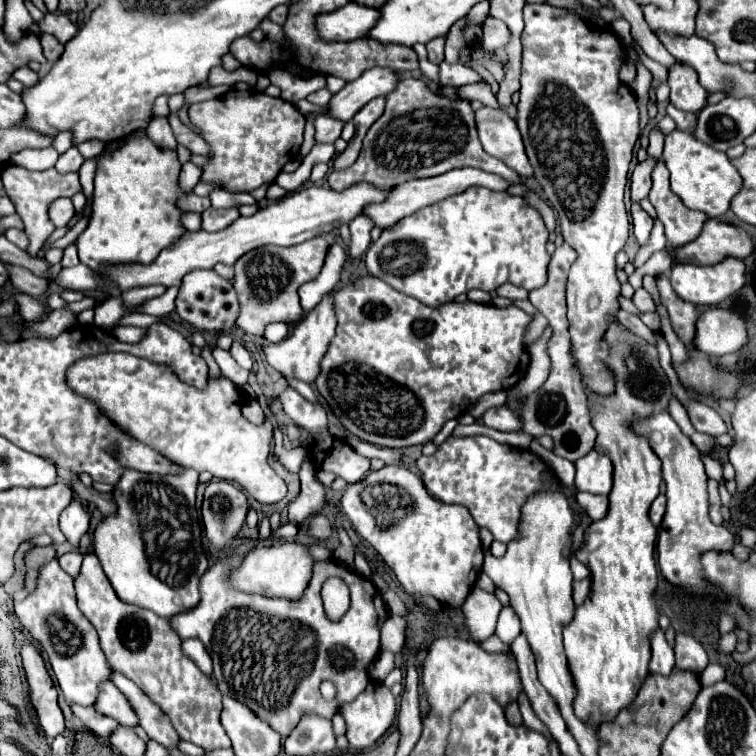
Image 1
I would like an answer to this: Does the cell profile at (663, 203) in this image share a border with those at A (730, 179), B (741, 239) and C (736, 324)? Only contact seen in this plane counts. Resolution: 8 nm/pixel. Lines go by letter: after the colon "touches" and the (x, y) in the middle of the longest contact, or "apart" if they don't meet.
A: touches (678, 195)
B: touches (693, 239)
C: apart

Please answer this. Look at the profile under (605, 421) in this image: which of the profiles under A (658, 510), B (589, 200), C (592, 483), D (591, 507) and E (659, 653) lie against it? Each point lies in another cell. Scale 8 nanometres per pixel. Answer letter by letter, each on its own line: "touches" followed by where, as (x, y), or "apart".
A: touches (649, 511)
B: touches (608, 364)
C: touches (612, 465)
D: touches (607, 509)
E: touches (651, 649)

